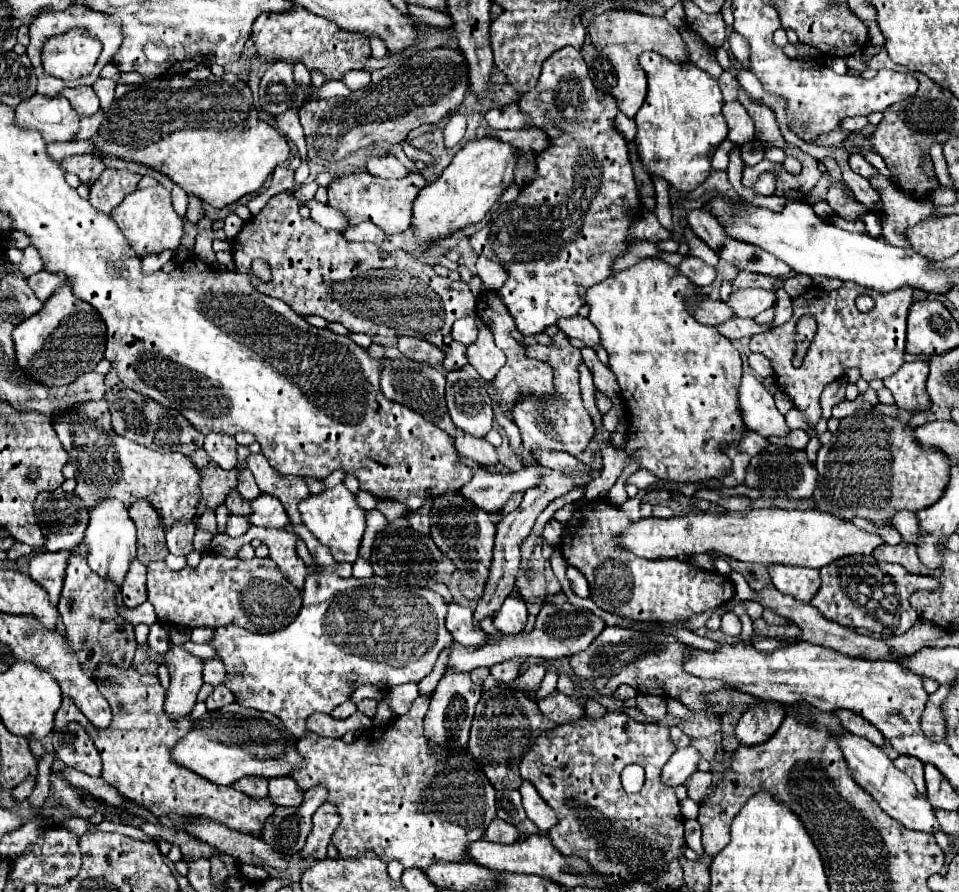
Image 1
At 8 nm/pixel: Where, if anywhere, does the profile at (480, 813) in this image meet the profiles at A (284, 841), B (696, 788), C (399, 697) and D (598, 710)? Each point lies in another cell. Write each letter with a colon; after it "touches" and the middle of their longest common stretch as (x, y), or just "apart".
A: touches (319, 785)
B: apart
C: touches (409, 707)
D: apart

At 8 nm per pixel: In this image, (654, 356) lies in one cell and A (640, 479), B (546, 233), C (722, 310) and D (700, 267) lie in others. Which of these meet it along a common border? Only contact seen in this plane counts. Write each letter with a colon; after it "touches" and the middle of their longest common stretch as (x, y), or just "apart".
A: touches (649, 472)
B: touches (589, 286)
C: touches (695, 312)
D: touches (688, 278)

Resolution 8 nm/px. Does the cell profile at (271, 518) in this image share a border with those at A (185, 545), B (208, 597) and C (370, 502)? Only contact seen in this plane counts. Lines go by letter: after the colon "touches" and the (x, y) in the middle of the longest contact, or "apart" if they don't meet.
A: apart
B: apart
C: apart

